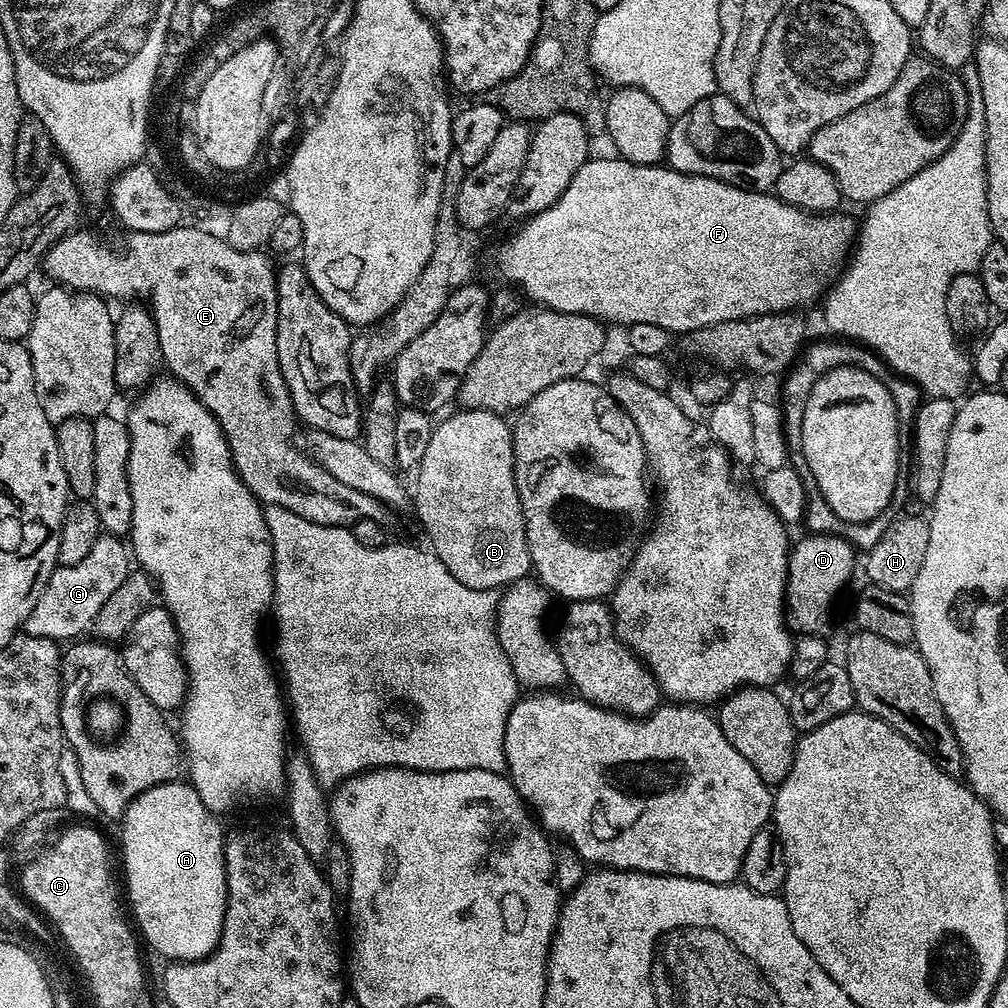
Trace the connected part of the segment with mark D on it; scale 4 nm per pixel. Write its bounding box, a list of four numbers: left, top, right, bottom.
[784,534,858,636]

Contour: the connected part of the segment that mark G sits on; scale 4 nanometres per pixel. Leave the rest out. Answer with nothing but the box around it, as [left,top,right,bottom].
[23,534,130,642]

